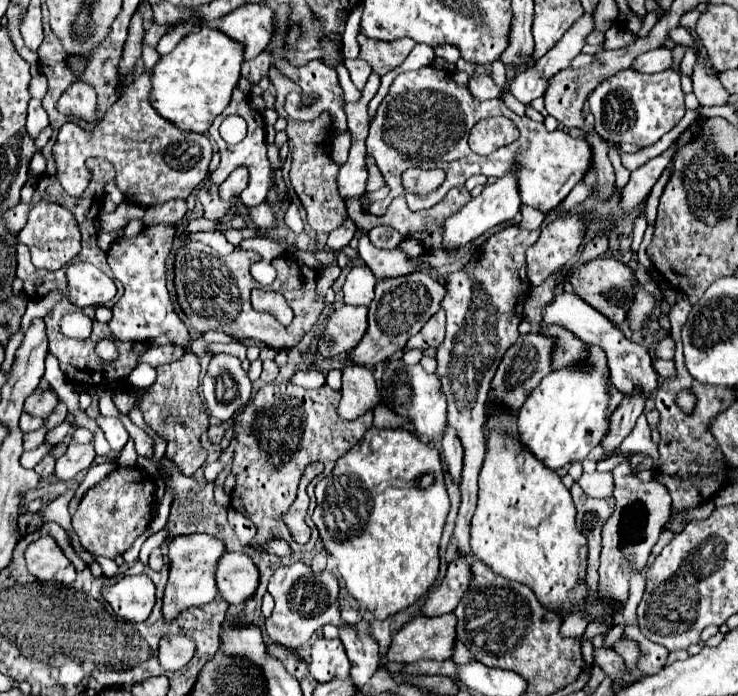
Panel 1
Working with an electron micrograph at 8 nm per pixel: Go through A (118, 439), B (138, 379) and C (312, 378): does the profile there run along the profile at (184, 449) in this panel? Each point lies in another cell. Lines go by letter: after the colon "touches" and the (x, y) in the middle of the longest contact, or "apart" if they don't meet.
A: apart
B: touches (154, 380)
C: apart

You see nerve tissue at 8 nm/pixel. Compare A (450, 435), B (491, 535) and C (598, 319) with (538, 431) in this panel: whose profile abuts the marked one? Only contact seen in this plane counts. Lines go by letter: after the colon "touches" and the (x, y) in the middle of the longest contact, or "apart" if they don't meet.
A: apart
B: touches (528, 450)
C: touches (605, 358)

